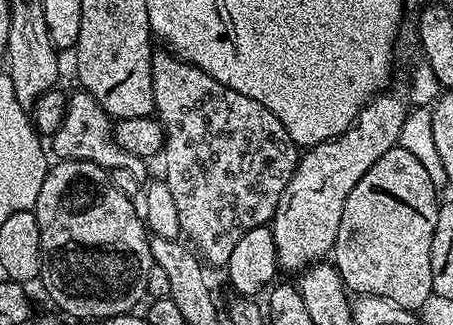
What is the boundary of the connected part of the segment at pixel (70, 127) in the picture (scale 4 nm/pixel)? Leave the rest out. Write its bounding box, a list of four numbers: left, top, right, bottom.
[49,90,148,186]

